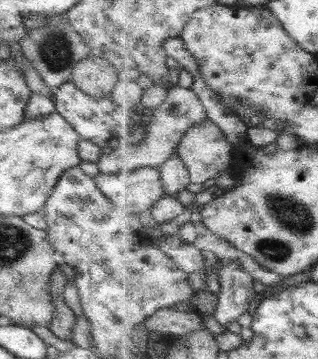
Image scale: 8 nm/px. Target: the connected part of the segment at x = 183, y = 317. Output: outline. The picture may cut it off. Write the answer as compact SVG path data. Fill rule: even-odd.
M175 307L162 308L155 312L151 318L147 318L142 327L142 335L153 331L161 335L185 336L194 330L205 329L203 314L197 311L195 314L177 312Z

